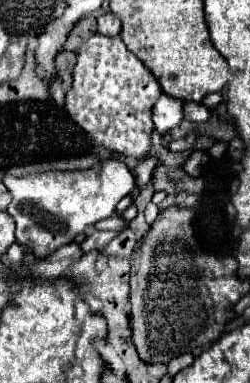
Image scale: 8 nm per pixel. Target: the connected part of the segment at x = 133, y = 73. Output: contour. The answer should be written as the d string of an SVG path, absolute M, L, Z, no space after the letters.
M96 34L78 50L74 84L66 94L64 108L94 144L142 160L150 154L150 136L154 132L152 106L160 94L162 88L154 74L124 46L118 36L106 38Z

